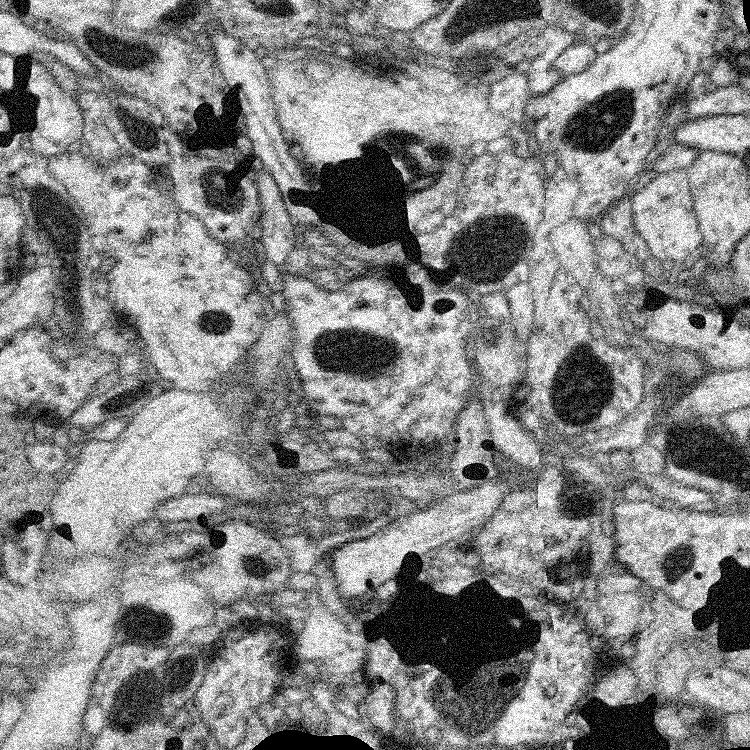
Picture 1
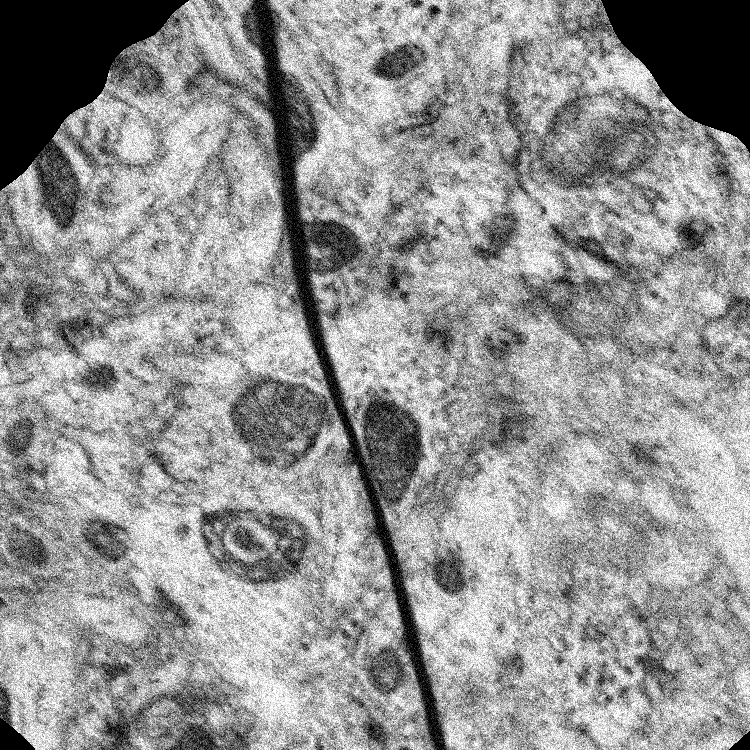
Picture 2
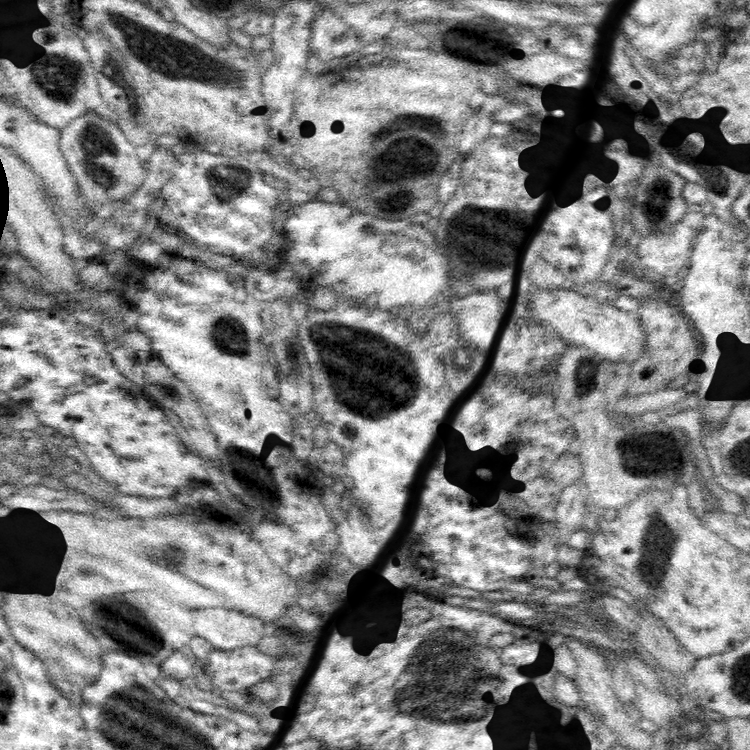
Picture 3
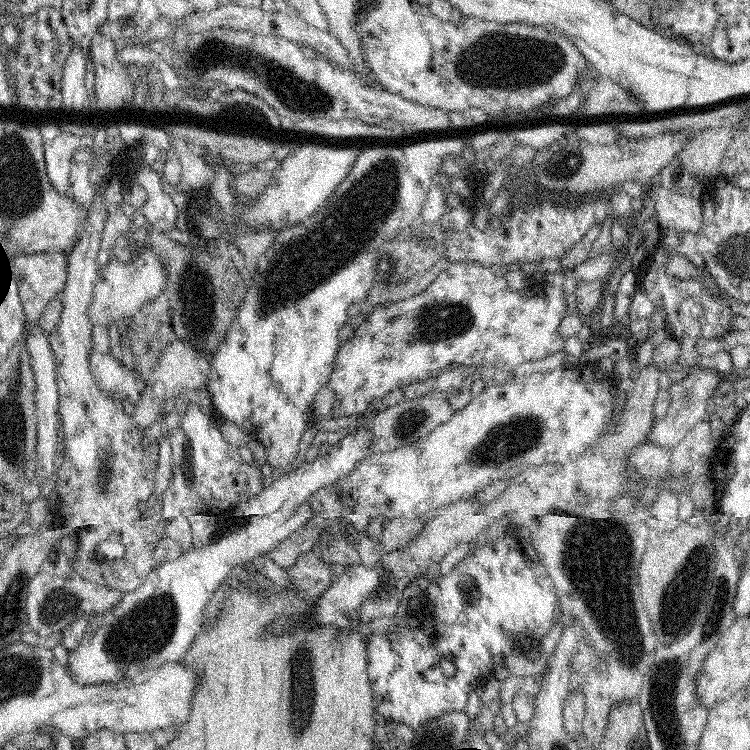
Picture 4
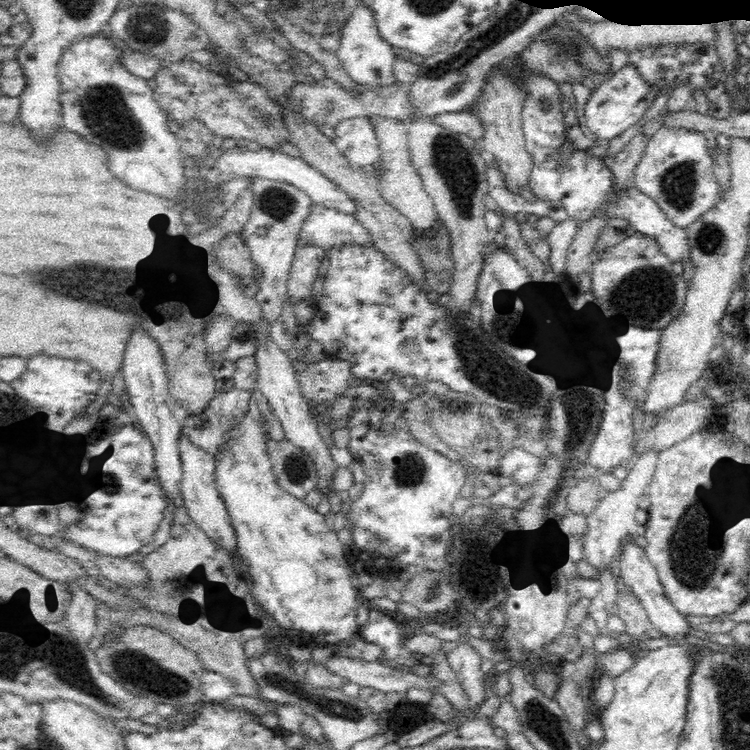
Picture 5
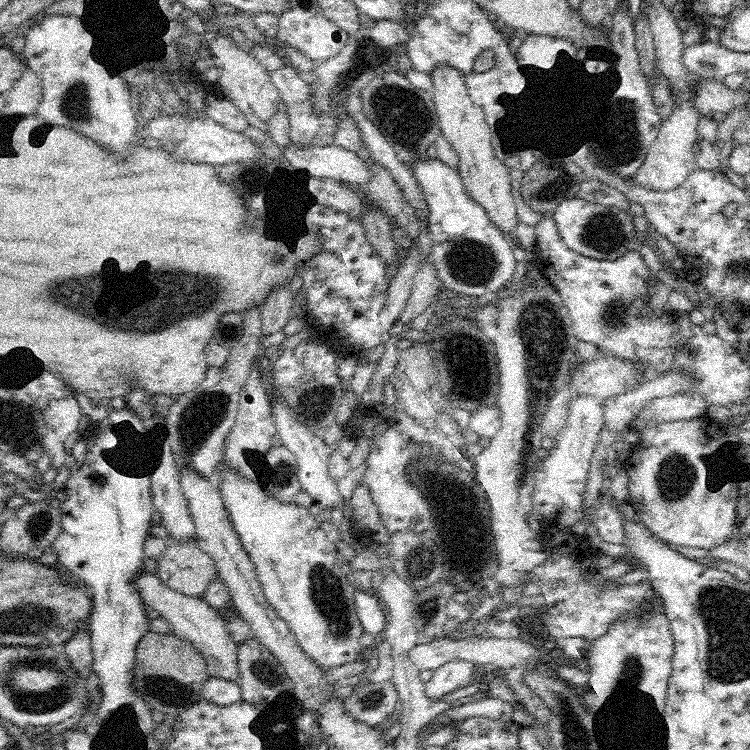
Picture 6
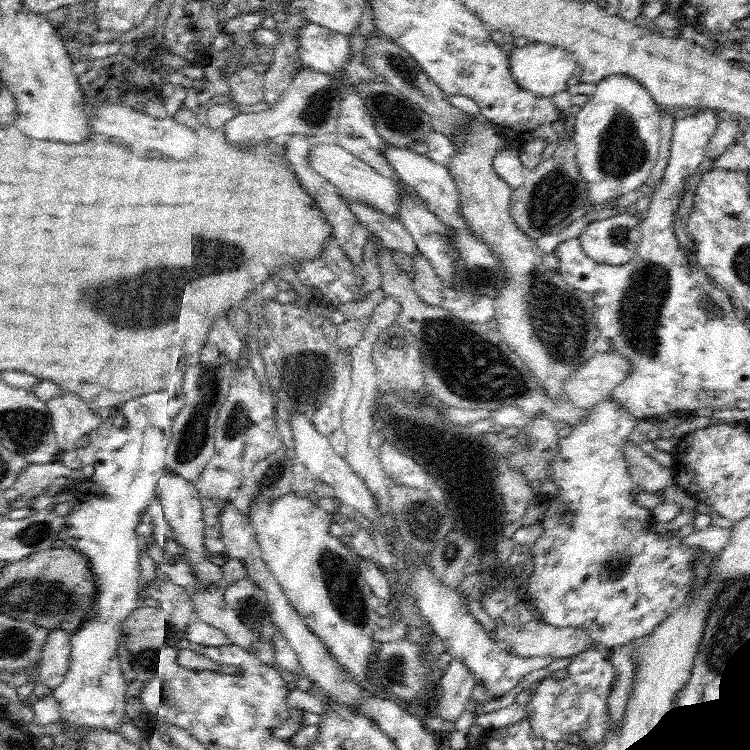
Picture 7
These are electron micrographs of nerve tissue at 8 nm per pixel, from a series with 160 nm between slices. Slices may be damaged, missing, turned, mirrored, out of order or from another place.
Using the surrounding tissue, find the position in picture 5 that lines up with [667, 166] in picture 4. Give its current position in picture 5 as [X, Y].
[540, 699]

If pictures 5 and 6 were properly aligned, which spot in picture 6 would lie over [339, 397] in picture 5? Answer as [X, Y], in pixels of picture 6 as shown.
[322, 382]

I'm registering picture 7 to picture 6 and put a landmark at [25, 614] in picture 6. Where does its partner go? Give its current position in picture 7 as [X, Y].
[8, 594]

